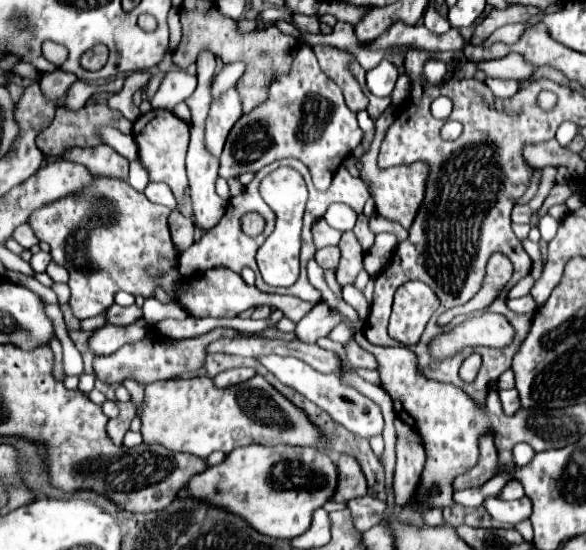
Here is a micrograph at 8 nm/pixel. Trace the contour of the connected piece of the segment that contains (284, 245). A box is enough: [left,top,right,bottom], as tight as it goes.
[257,167,307,287]

